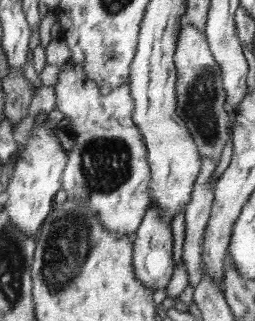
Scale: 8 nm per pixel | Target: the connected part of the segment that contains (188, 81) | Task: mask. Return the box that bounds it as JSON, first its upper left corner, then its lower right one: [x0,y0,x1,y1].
[174,23,229,161]

